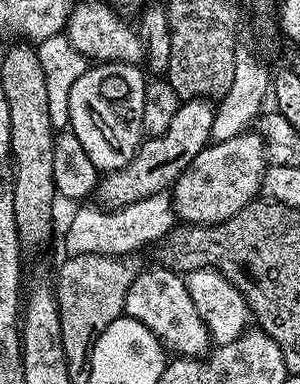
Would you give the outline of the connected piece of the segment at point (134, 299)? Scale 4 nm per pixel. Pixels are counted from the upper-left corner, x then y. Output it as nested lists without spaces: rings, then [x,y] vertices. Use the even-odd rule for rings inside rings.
[[[142,269],[131,288],[127,288],[124,317],[139,320],[139,324],[147,327],[170,355],[202,357],[210,349],[211,339],[203,320],[199,320],[199,314],[195,312],[195,304],[191,304],[191,296],[187,296],[184,277],[174,270],[156,269]]]

